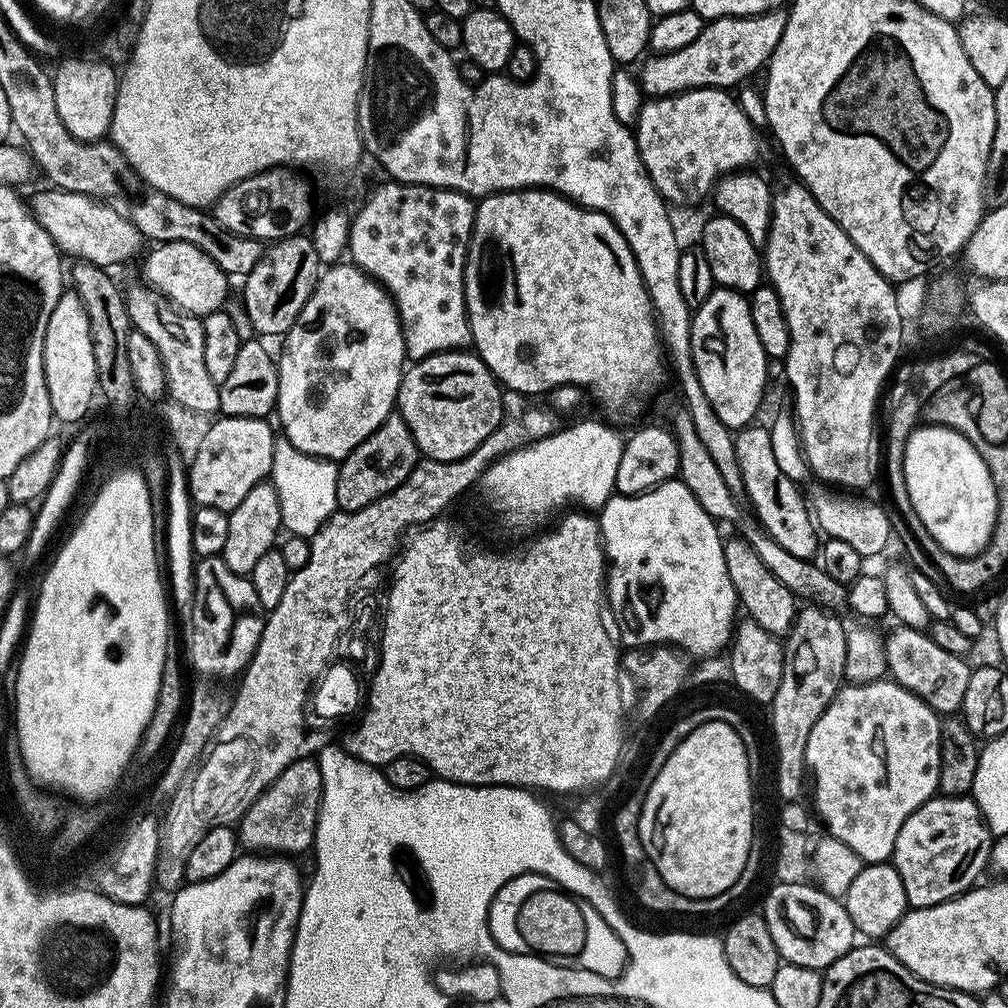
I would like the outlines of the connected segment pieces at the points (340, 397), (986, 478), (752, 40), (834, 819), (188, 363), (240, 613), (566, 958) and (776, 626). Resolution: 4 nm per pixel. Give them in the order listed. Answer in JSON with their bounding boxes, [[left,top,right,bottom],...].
[[274,262,406,462],[904,427,996,557],[639,10,787,98],[804,678,941,864],[127,287,220,413],[188,555,266,680],[512,872,596,968],[724,538,797,637]]

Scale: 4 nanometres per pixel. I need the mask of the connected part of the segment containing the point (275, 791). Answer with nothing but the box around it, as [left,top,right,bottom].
[238,758,323,854]

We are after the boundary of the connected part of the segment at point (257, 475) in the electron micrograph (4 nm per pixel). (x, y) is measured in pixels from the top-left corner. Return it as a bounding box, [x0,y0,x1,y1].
[187,415,274,514]

